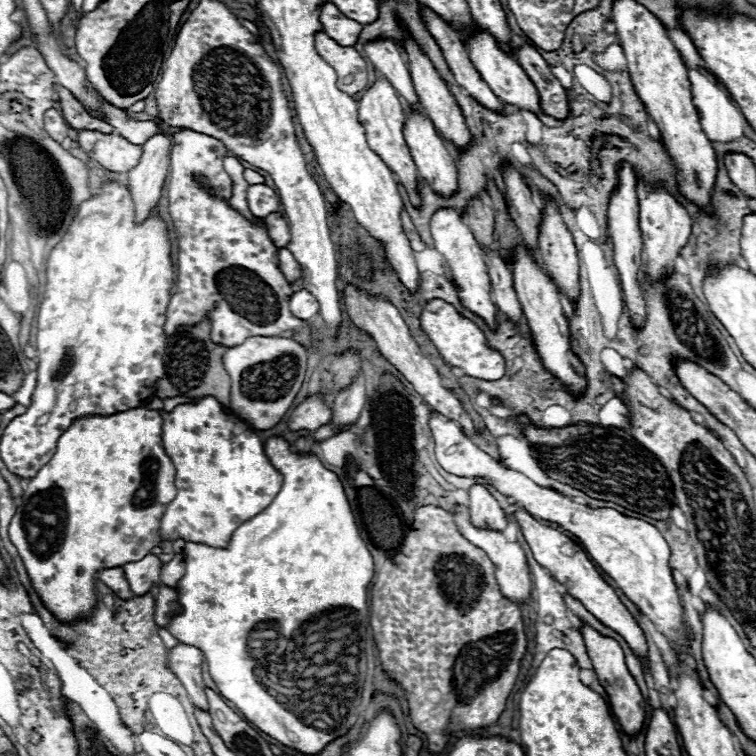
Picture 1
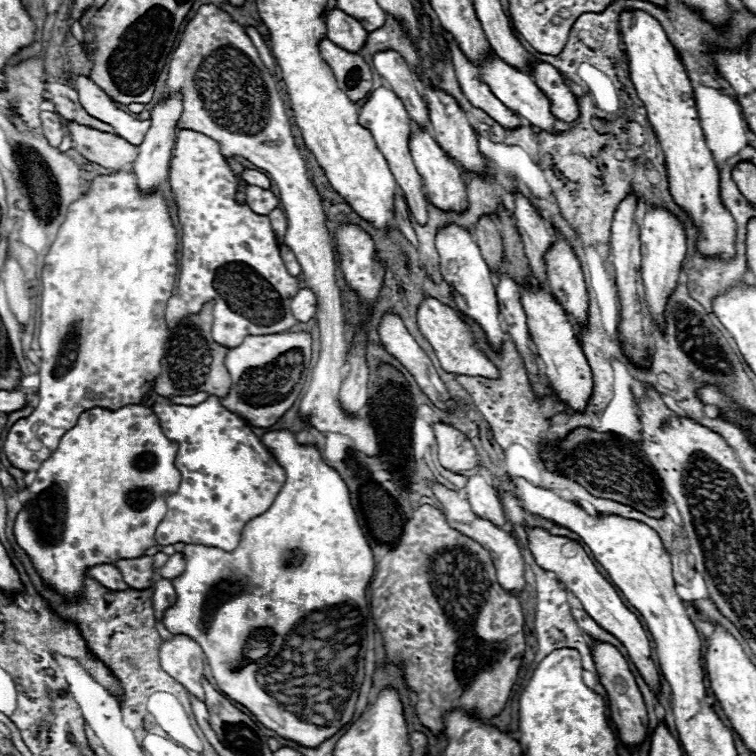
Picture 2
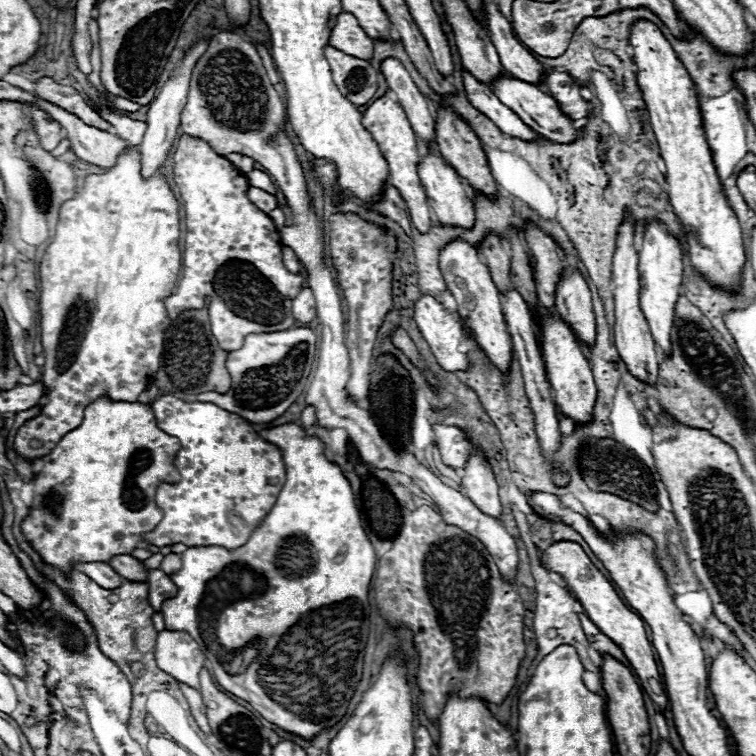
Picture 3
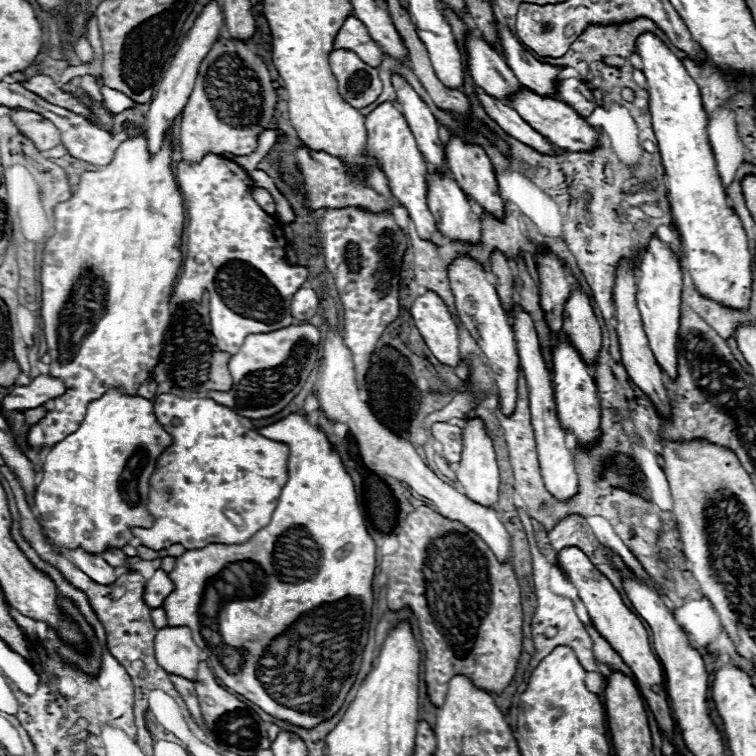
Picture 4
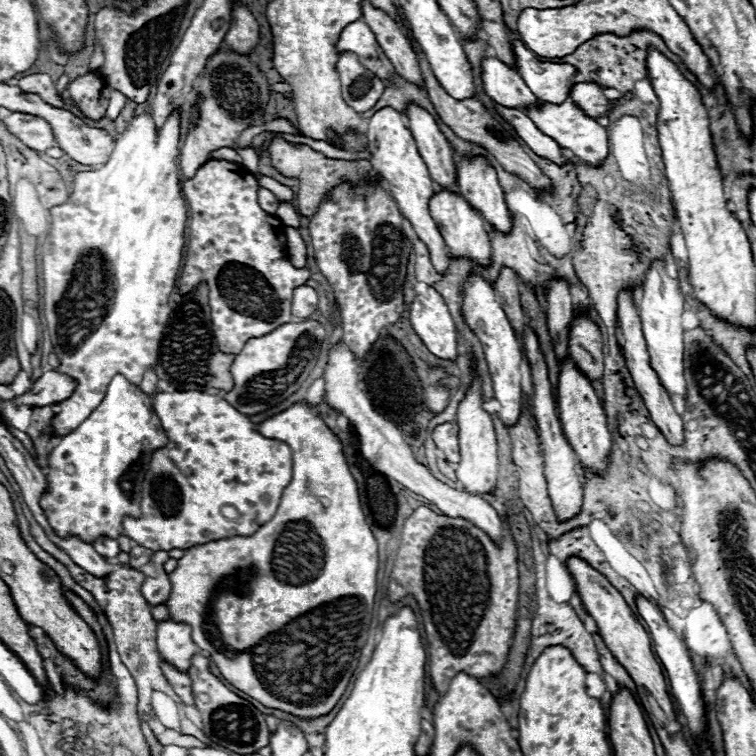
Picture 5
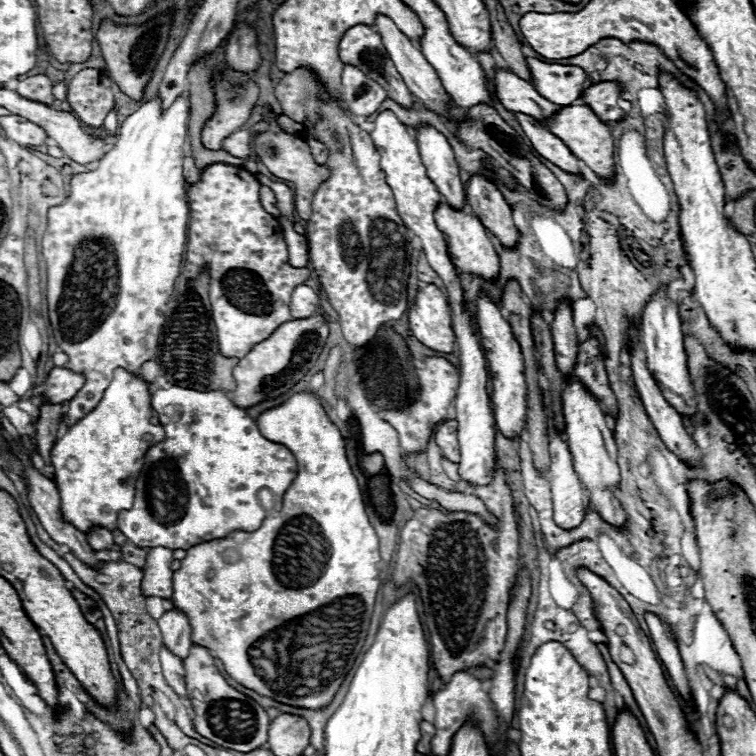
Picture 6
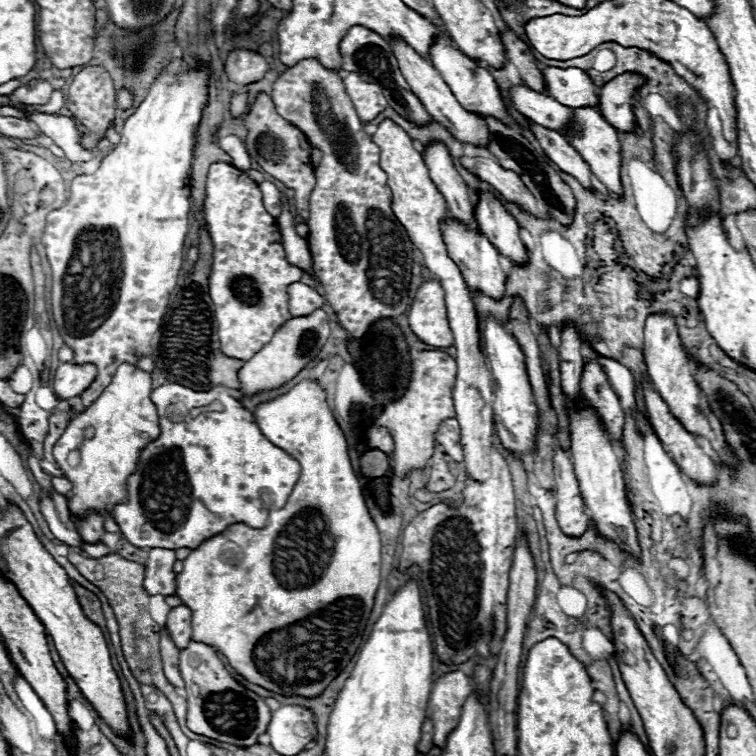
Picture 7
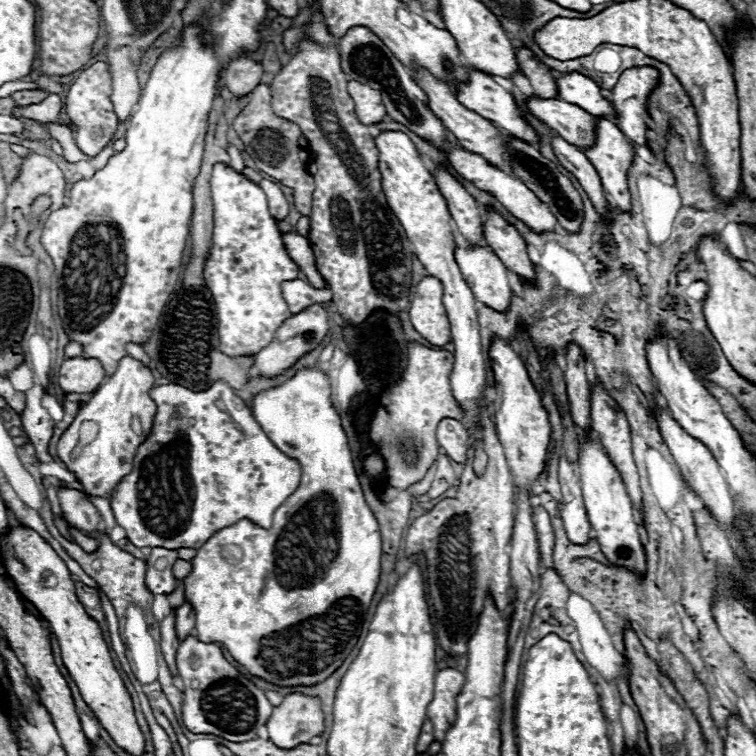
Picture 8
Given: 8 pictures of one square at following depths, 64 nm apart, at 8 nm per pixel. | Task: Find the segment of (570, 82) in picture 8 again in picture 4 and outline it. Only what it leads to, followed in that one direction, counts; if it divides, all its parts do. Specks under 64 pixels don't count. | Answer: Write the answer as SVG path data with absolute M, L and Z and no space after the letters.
M496 22L498 40L502 46L502 56L510 70L514 70L514 76L530 90L542 94L542 96L554 96L554 82L558 78L558 66L542 64L532 56L532 52L516 38L514 32L510 32L506 26Z

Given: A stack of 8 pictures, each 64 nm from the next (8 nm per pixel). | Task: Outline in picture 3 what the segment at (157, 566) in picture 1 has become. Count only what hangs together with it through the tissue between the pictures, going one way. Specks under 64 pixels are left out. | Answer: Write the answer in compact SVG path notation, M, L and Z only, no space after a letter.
M114 556L108 564L114 566L114 570L118 570L118 574L130 582L148 582L146 566L134 556Z

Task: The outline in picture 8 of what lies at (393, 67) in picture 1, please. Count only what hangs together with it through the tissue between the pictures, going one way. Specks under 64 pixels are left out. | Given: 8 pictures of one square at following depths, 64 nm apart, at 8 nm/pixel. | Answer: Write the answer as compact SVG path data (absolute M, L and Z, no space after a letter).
M440 164L434 170L434 180L438 182L438 190L446 198L448 210L456 222L456 230L468 242L480 242L482 238L482 212L476 206L476 200L466 192L460 180L456 180L448 166Z

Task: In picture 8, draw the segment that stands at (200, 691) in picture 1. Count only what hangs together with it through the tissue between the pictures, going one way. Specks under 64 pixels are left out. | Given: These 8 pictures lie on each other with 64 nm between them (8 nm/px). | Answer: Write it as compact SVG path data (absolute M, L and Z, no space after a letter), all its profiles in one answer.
M184 602L182 606L176 608L176 620L174 620L174 630L176 630L176 636L178 640L182 642L182 638L194 634L194 620L196 620L196 614L194 614L194 608Z

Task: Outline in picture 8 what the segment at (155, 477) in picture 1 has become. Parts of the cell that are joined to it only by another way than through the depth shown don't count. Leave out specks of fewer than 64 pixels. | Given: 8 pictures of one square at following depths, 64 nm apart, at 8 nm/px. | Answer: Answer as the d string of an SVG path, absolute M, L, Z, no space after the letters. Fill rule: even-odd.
M124 356L116 368L116 372L100 384L100 388L94 392L90 402L78 412L74 422L68 426L68 430L60 436L58 446L56 446L56 456L66 464L66 468L78 478L82 484L84 496L114 496L114 486L130 474L134 454L138 446L150 436L152 424L154 424L154 414L156 414L156 404L150 398L150 390L154 388L154 376L150 368L140 364L138 360ZM92 420L98 424L98 436L94 442L86 444L82 448L82 456L78 460L70 460L70 452L78 444L78 432L80 424Z

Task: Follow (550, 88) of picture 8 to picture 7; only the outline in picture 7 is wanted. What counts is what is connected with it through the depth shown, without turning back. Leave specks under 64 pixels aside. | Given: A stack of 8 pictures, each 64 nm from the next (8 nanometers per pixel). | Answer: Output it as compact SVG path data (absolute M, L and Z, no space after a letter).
M506 24L500 28L500 34L502 34L502 46L504 46L506 60L512 62L518 68L522 80L532 90L544 94L546 92L544 90L544 80L542 80L542 74L540 74L540 70L536 66L536 60L532 58L532 50Z

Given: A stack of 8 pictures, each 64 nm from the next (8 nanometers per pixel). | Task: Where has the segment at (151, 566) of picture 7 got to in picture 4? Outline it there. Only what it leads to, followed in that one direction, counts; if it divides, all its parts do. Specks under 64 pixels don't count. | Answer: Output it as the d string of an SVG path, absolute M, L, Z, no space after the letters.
M156 570L154 576L146 582L146 590L144 590L144 600L150 608L160 608L162 602L174 592L174 584L168 578L168 574L164 570Z

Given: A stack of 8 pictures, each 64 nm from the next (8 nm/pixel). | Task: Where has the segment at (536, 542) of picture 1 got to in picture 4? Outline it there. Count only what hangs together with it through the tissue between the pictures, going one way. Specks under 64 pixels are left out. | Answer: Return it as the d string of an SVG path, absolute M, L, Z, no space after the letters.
M576 546L562 548L556 554L556 560L558 560L558 566L562 566L562 572L570 578L570 582L578 590L578 596L580 596L582 604L586 606L586 610L590 614L590 620L594 622L594 628L610 642L610 646L630 666L630 670L634 672L634 678L636 678L636 684L638 684L638 690L640 690L642 698L650 706L656 722L666 730L668 738L672 740L674 722L672 722L672 710L668 706L668 694L664 690L664 674L662 674L662 668L660 668L660 662L658 662L656 654L652 652L650 638L648 638L648 632L646 632L642 620L624 604L620 592L612 586L612 582L604 574L600 574L594 568L594 564L588 560L588 556L580 548L576 548Z

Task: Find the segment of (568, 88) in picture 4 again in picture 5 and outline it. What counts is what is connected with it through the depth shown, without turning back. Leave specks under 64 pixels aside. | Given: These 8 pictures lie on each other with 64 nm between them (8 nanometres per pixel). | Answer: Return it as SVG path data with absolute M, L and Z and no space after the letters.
M576 82L570 88L570 100L578 102L578 106L582 106L584 114L588 114L590 118L596 118L600 114L606 114L610 110L610 100L602 96L600 86L592 84L592 82Z

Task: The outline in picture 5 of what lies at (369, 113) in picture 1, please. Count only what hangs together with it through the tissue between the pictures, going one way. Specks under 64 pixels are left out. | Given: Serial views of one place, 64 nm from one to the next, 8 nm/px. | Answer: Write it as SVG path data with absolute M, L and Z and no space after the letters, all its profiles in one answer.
M390 106L378 110L378 112L370 118L368 130L366 130L366 134L364 134L364 136L366 136L366 148L364 151L358 153L337 149L327 142L312 140L302 135L294 136L286 133L279 135L288 135L288 142L306 144L312 149L322 152L328 158L370 160L372 166L374 166L374 168L382 174L382 178L386 180L392 198L398 202L398 206L402 208L404 216L410 220L410 224L412 224L412 228L416 230L418 238L428 246L434 268L440 270L440 272L446 270L446 266L448 266L446 244L444 244L444 240L442 240L442 236L440 236L440 230L438 230L436 222L434 222L432 216L430 216L430 210L428 210L428 200L430 200L430 196L434 194L432 180L430 180L430 174L428 174L428 168L426 168L422 156L418 154L414 136L412 136L412 132L410 132L410 128L406 126L406 118L404 118L400 112L396 112L396 110L390 108Z

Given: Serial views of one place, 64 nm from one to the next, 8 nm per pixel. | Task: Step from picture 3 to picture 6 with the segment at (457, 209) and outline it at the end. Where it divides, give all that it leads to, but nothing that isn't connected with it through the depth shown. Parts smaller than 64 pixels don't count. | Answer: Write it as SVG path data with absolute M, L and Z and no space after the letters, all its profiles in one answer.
M438 202L436 210L434 210L434 220L436 220L436 226L440 228L440 232L444 236L444 242L446 242L446 248L448 248L448 256L452 258L452 262L460 270L476 274L476 276L484 276L486 280L492 280L494 276L498 276L498 268L500 266L498 266L494 240L488 238L486 228L482 226L482 222L474 214L470 214L466 208L454 210L450 204Z

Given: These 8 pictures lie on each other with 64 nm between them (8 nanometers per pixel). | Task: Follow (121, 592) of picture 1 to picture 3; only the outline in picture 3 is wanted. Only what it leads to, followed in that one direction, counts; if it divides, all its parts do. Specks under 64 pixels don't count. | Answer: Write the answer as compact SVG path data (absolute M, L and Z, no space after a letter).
M84 562L76 564L76 570L82 570L88 578L98 582L98 586L106 586L108 590L114 590L114 586L122 586L124 578L106 562Z

